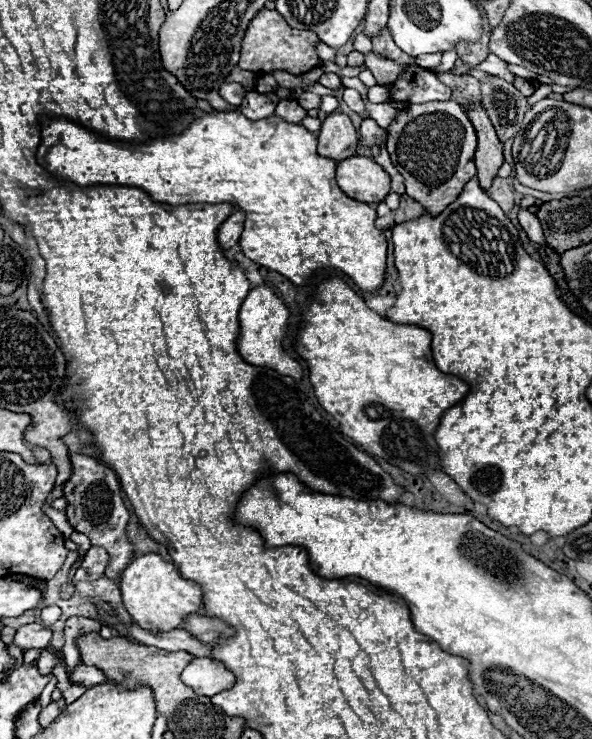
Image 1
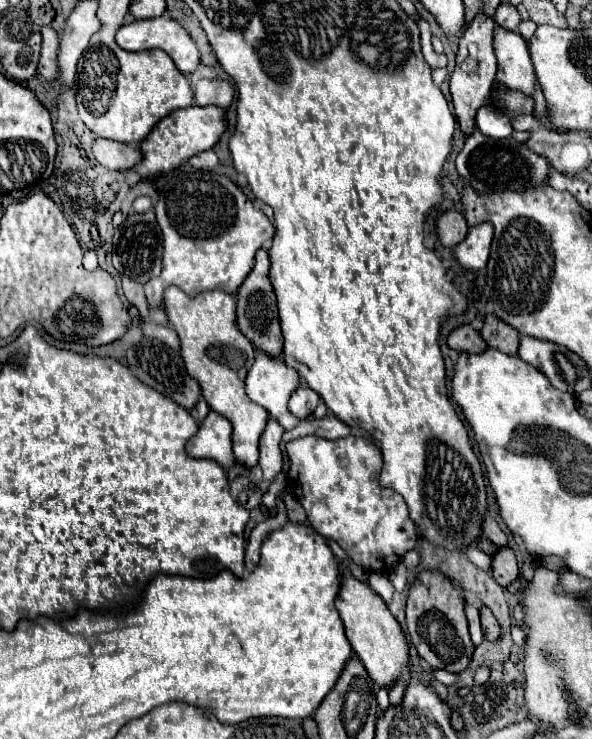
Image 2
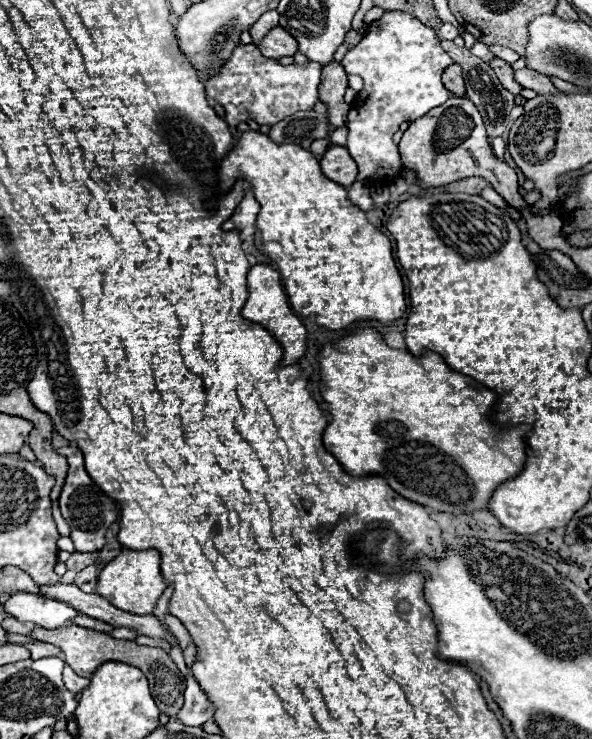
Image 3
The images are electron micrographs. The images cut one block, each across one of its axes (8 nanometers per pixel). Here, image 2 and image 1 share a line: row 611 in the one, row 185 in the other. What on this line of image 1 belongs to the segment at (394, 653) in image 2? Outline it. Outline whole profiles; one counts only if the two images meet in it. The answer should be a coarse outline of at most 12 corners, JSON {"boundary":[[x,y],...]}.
{"boundary":[[366,156],[336,166],[336,182],[354,200],[378,204],[390,176]]}

